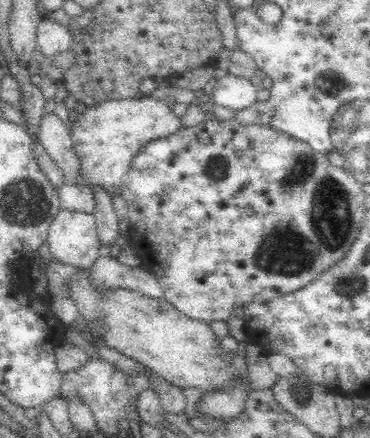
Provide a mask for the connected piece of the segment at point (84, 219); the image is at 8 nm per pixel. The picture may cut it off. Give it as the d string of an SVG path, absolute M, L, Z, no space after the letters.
M61 209L50 224L46 244L56 261L90 270L100 249L95 216Z

